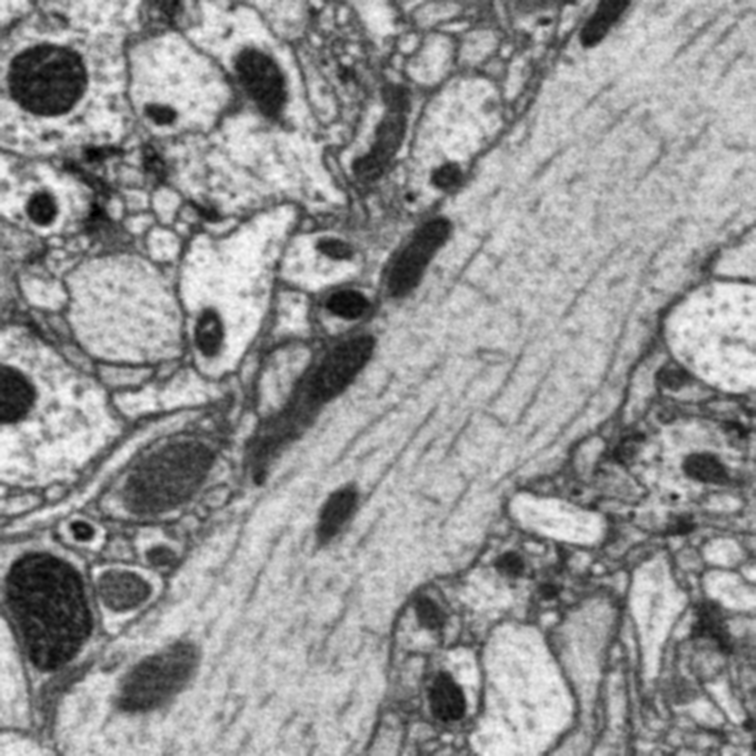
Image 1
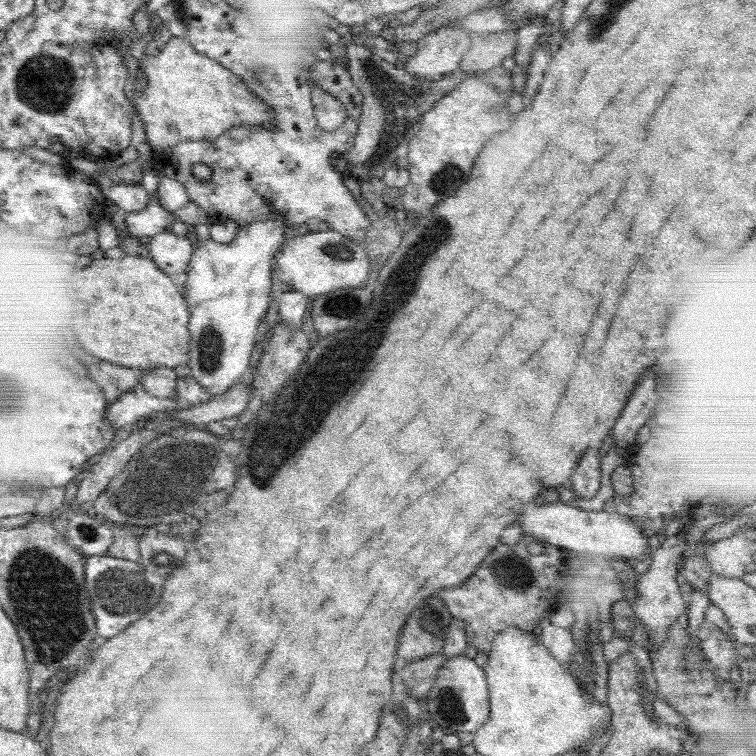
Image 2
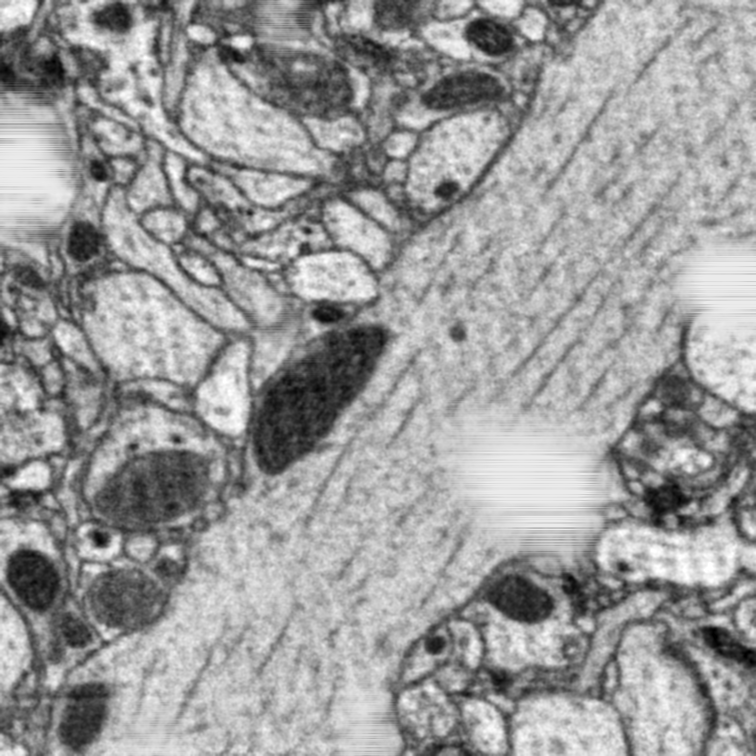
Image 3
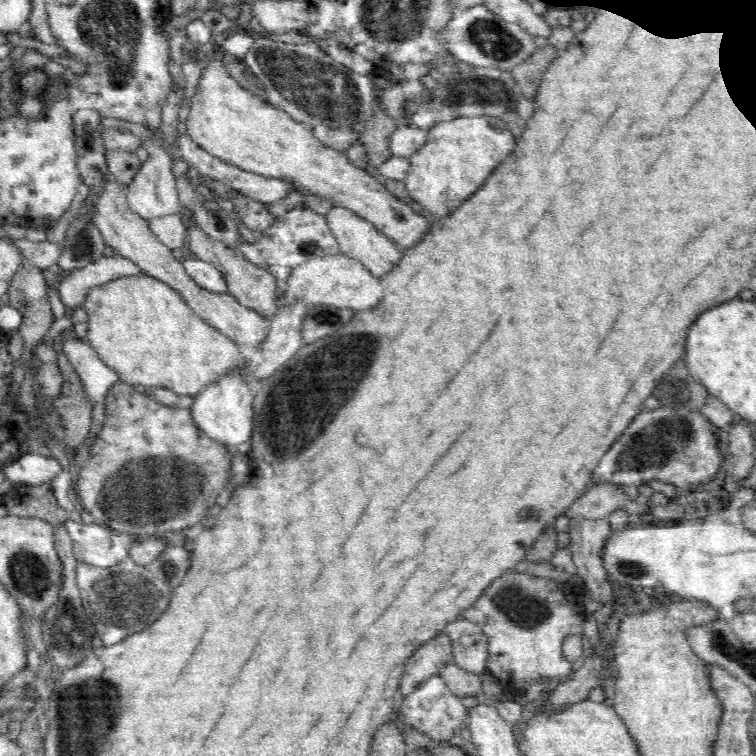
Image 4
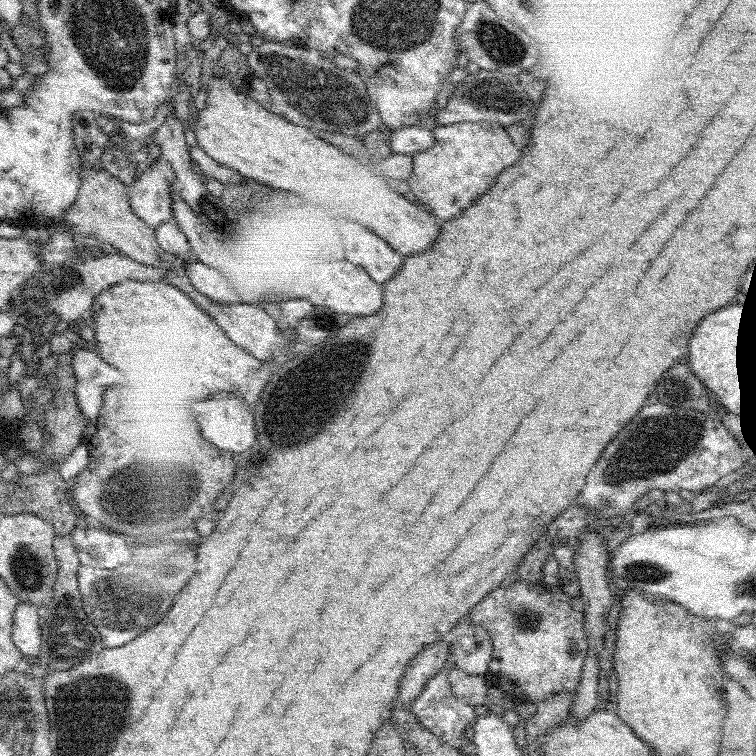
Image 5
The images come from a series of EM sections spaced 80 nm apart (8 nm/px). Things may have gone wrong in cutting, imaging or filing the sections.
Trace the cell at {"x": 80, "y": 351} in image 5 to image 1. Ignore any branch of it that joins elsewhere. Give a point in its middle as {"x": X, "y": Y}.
{"x": 36, "y": 286}

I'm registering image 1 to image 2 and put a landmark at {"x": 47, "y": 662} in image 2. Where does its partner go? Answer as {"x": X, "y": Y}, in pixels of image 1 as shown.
{"x": 47, "y": 662}

